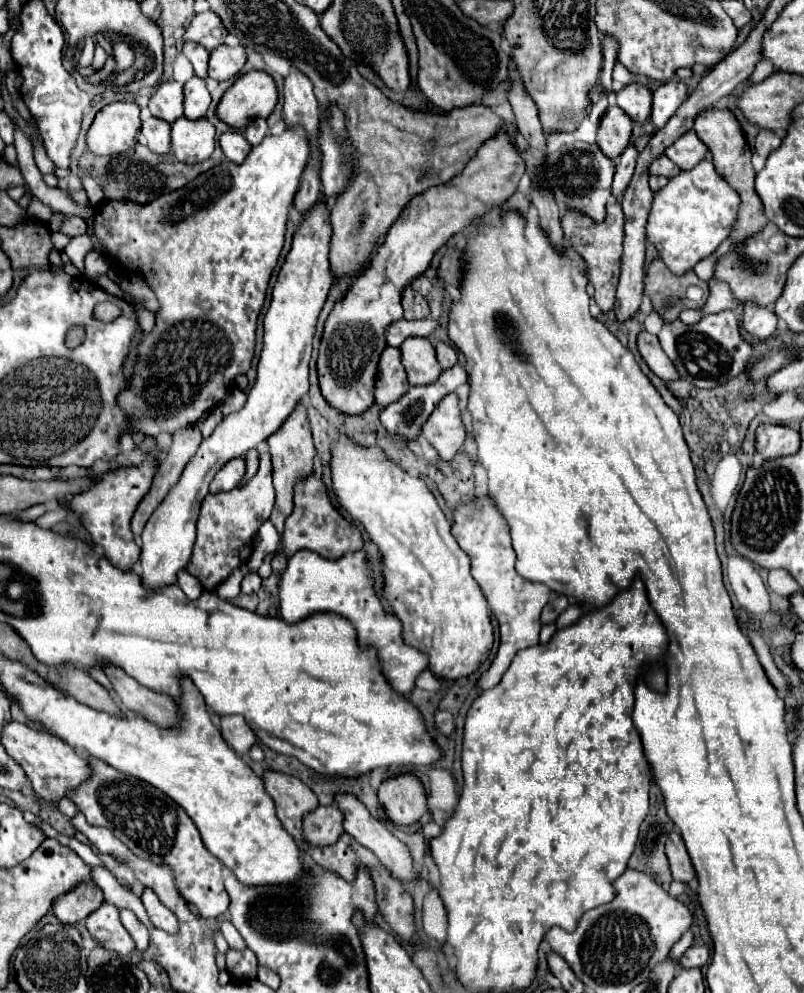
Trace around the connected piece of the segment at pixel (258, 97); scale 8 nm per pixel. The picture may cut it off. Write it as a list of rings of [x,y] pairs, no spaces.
[[[252,70],[242,74],[222,96],[216,106],[216,116],[240,130],[252,118],[268,118],[278,102],[276,84],[270,74]]]

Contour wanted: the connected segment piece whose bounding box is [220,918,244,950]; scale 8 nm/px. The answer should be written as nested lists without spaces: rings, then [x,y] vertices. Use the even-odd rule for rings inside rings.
[[[220,918],[220,920],[222,920],[222,922],[220,922],[220,932],[222,932],[222,936],[226,938],[228,946],[234,948],[234,950],[244,950],[244,940],[240,938],[240,934],[238,934],[238,930],[232,926],[232,922],[228,922],[228,920],[224,920],[224,918]]]

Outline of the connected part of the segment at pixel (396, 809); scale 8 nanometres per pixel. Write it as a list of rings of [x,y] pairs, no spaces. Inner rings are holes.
[[[412,774],[384,780],[378,790],[378,800],[386,816],[398,826],[410,826],[428,812],[426,790]]]

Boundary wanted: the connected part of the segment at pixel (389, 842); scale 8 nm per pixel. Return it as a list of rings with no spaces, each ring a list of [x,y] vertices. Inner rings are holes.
[[[338,794],[336,796],[336,806],[340,808],[340,812],[344,814],[344,830],[348,834],[352,834],[352,838],[356,838],[356,842],[360,842],[362,846],[366,846],[368,850],[372,850],[378,860],[394,874],[394,878],[398,880],[416,880],[420,876],[420,870],[414,868],[410,850],[406,848],[406,844],[402,844],[384,824],[380,824],[368,810],[364,804],[360,804],[360,800],[356,800],[354,794]]]

